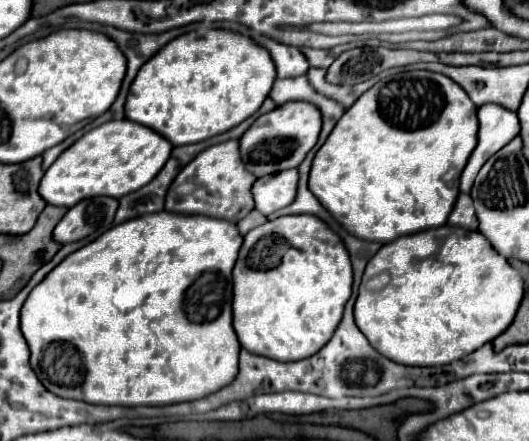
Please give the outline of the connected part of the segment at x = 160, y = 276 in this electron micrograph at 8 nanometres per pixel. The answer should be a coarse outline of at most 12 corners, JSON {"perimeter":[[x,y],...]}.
{"perimeter":[[126,220],[20,326],[62,398],[166,406],[238,374],[238,226]]}

